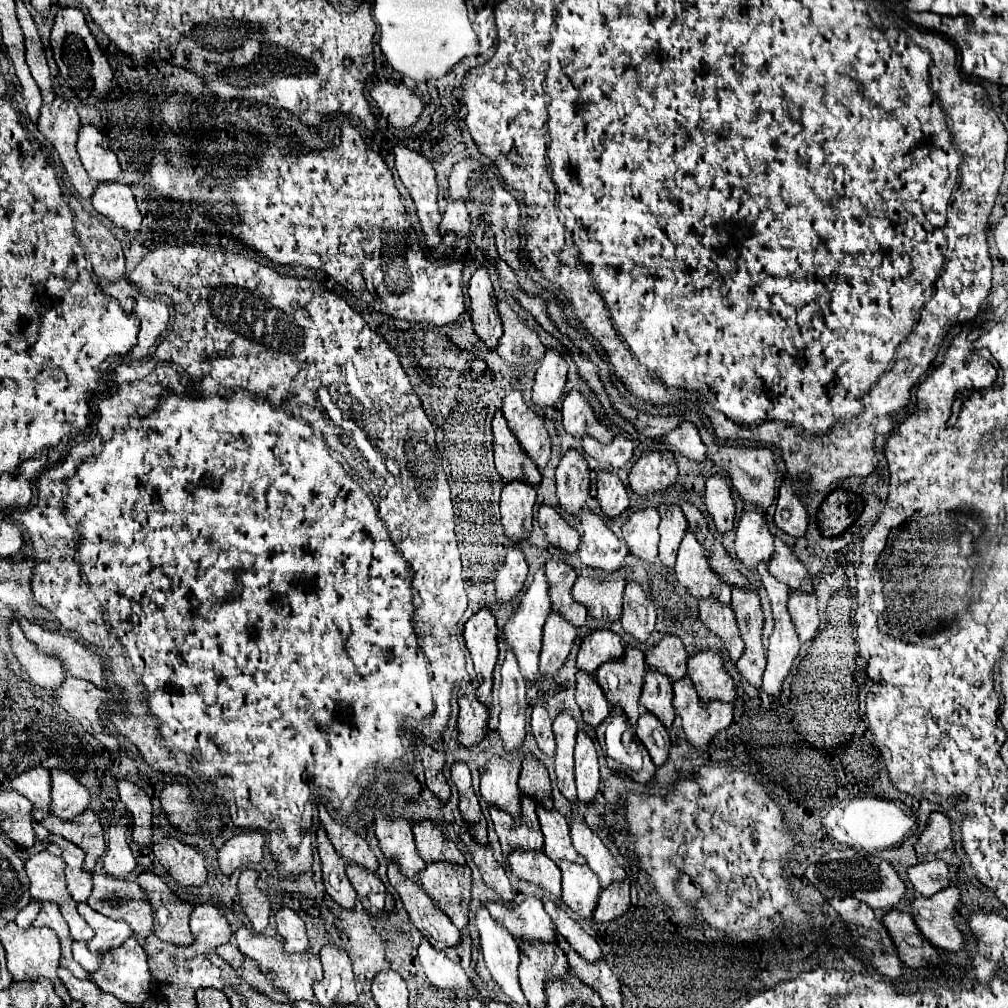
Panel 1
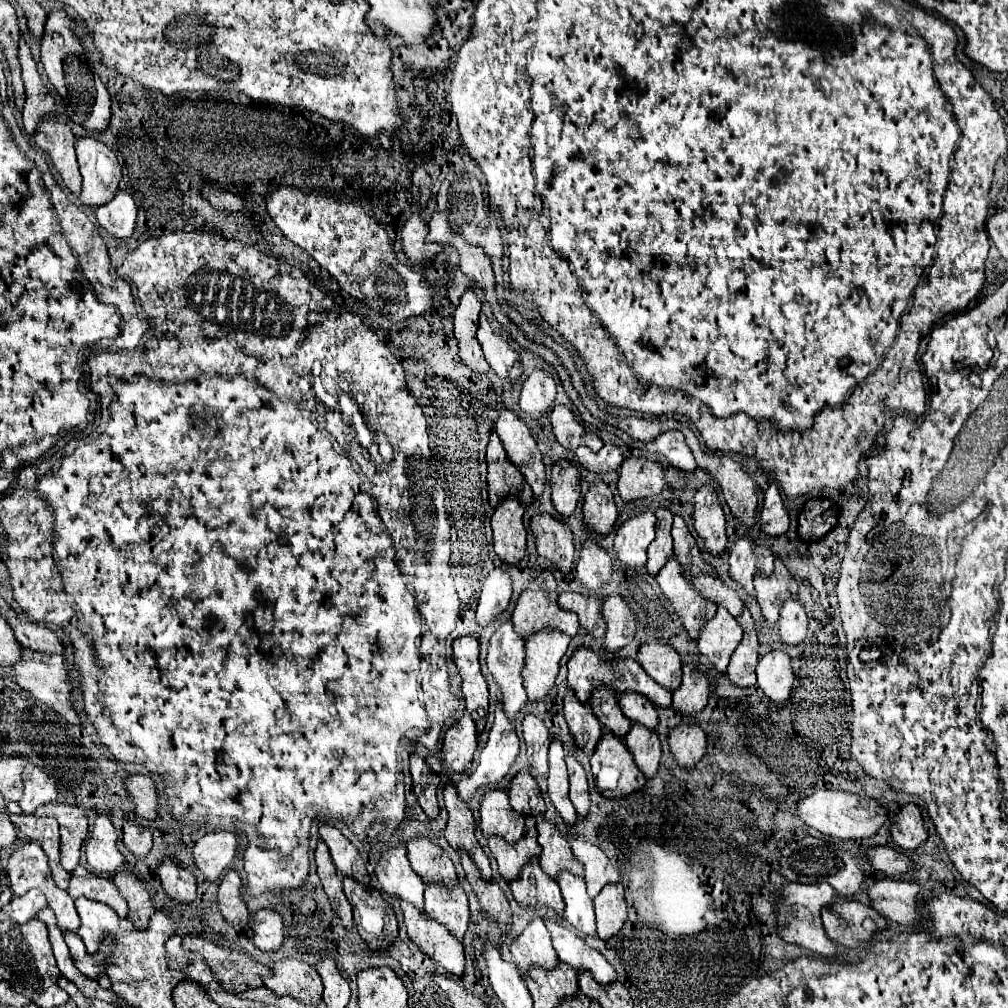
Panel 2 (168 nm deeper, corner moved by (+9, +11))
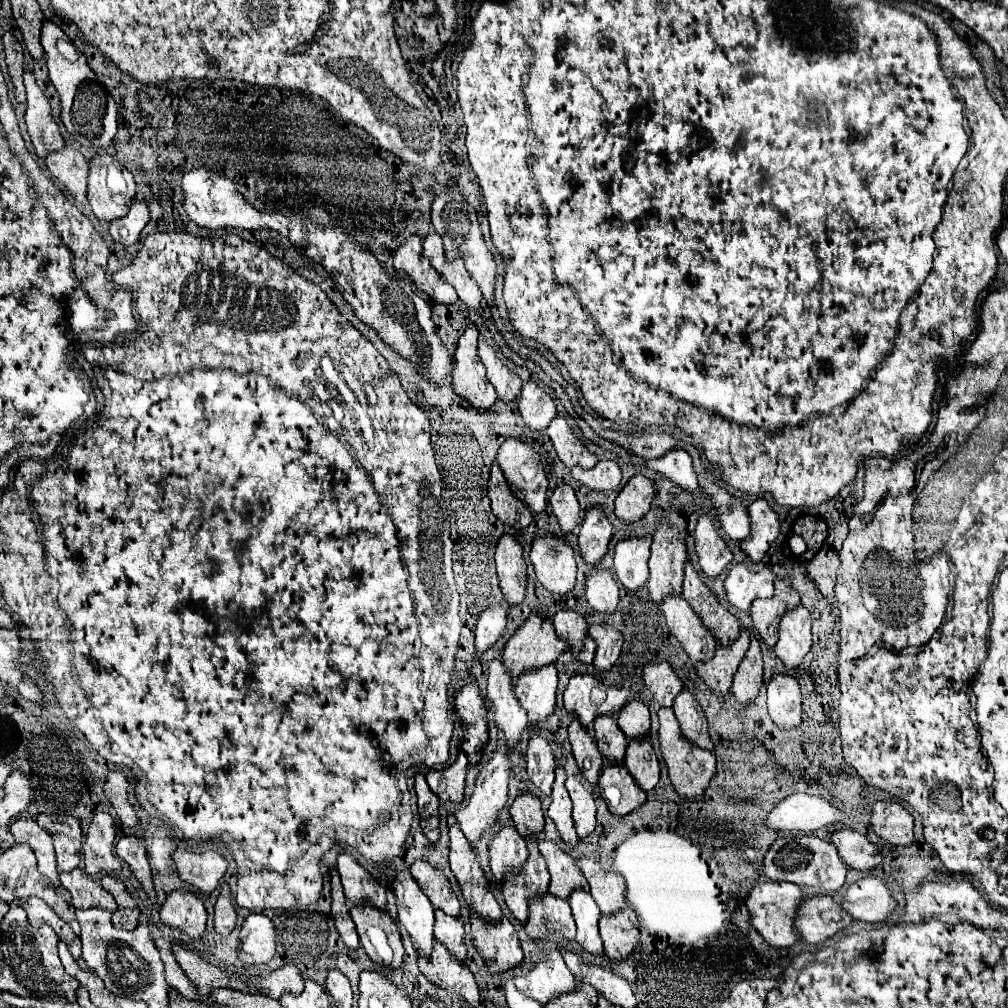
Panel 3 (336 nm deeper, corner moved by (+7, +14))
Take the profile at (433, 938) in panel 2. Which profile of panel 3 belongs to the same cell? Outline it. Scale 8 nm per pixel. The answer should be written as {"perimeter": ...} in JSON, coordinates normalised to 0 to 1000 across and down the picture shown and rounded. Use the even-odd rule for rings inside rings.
{"perimeter":[[[435,933],[431,935],[431,944],[427,946],[427,952],[423,948],[415,950],[417,964],[431,976],[458,988],[466,998],[476,996],[474,978],[470,974],[470,966],[464,962],[464,958],[458,952],[450,952]]]}

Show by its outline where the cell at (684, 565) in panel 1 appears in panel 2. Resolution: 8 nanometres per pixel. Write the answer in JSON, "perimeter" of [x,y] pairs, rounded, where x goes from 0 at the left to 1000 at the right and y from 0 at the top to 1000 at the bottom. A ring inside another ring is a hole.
{"perimeter":[[[667,555],[657,563],[657,566],[651,570],[651,576],[657,584],[657,588],[665,594],[673,614],[677,616],[679,624],[683,626],[683,632],[692,636],[694,624],[700,620],[700,616],[706,614],[710,608],[710,598],[702,598],[683,582],[683,576],[679,570],[675,570],[675,559]]]}

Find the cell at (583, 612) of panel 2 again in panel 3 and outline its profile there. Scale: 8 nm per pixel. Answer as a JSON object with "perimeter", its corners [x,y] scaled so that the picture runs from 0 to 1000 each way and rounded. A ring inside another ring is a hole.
{"perimeter":[[[556,603],[556,607],[550,611],[550,623],[554,631],[563,635],[563,643],[569,647],[569,651],[579,643],[579,633],[583,627],[581,611],[571,609],[563,603]]]}

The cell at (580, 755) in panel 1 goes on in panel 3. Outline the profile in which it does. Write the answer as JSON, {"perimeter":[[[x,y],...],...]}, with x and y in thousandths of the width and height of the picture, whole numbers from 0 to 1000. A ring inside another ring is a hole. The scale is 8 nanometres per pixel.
{"perimeter":[[[563,770],[562,782],[565,786],[565,792],[569,796],[569,819],[575,831],[583,829],[591,821],[591,794],[587,786],[579,780],[575,770]]]}

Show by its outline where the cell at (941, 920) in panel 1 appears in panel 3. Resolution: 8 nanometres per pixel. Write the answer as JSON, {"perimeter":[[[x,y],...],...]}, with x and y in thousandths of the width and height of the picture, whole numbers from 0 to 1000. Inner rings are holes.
{"perimeter":[[[861,869],[847,875],[835,889],[833,897],[847,913],[863,917],[881,913],[891,901],[891,895],[885,891],[877,873],[871,869]]]}

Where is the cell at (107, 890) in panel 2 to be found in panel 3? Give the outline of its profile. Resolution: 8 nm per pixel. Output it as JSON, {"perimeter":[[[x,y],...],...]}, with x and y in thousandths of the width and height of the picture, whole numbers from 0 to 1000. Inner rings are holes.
{"perimeter":[[[73,861],[71,865],[62,865],[60,875],[71,887],[71,897],[75,901],[107,901],[109,905],[117,901],[109,885],[101,881],[99,873],[81,865],[81,861]]]}

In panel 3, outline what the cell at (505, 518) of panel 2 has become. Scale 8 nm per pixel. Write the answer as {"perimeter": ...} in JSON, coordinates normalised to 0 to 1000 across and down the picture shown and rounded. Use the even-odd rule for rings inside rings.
{"perimeter":[[[500,528],[496,532],[490,556],[500,593],[506,599],[516,599],[522,583],[522,558],[518,554],[518,540],[508,528]]]}

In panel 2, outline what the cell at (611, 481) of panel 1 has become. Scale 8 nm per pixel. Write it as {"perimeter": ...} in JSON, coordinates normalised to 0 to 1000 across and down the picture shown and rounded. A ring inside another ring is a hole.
{"perimeter":[[[591,479],[583,485],[577,507],[579,507],[577,513],[579,523],[593,531],[603,531],[613,515],[609,491],[601,479]]]}

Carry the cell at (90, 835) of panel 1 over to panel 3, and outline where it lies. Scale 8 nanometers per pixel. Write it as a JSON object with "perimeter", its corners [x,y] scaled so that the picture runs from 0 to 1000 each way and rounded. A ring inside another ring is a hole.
{"perimeter":[[[40,808],[38,817],[50,823],[54,841],[56,841],[56,853],[60,865],[69,865],[79,857],[79,843],[81,843],[81,819],[71,810],[44,810]]]}

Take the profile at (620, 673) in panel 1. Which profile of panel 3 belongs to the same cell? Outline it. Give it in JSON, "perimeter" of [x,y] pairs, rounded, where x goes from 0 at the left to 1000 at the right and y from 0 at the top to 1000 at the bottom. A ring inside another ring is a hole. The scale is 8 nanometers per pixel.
{"perimeter":[[[593,710],[593,714],[589,714],[589,732],[603,756],[617,758],[623,734],[611,718],[609,710]]]}

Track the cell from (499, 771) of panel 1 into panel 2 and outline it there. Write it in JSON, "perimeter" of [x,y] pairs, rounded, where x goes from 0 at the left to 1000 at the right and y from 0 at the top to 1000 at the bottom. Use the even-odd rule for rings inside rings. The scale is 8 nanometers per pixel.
{"perimeter":[[[490,783],[480,787],[476,809],[476,822],[482,832],[492,828],[502,836],[512,836],[520,828],[520,811],[508,805],[504,797],[504,783]]]}

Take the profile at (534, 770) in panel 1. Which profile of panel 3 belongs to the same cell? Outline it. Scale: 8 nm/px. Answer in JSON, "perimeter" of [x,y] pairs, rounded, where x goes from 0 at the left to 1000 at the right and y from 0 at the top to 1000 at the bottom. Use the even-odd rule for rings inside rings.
{"perimeter":[[[518,786],[516,790],[512,790],[510,798],[506,800],[506,810],[518,829],[528,829],[540,821],[538,796],[526,786]]]}

